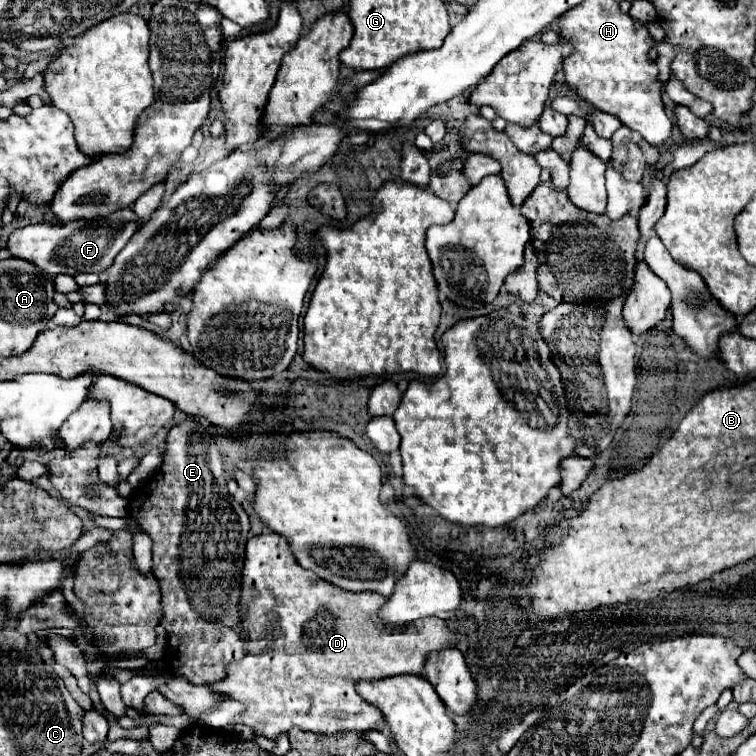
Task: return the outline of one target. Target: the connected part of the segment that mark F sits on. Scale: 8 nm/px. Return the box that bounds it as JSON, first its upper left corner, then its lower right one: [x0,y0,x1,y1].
[9,207,139,273]

